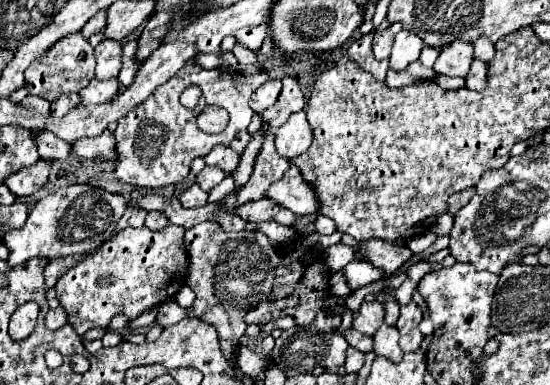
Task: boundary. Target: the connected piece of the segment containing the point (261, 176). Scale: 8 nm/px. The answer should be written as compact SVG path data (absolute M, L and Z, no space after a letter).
M267 134L263 142L263 148L257 156L253 174L251 174L249 182L245 184L245 188L237 196L239 204L249 202L249 200L265 198L265 188L269 188L269 184L277 182L287 172L287 168L289 168L289 162L277 154L274 135Z

